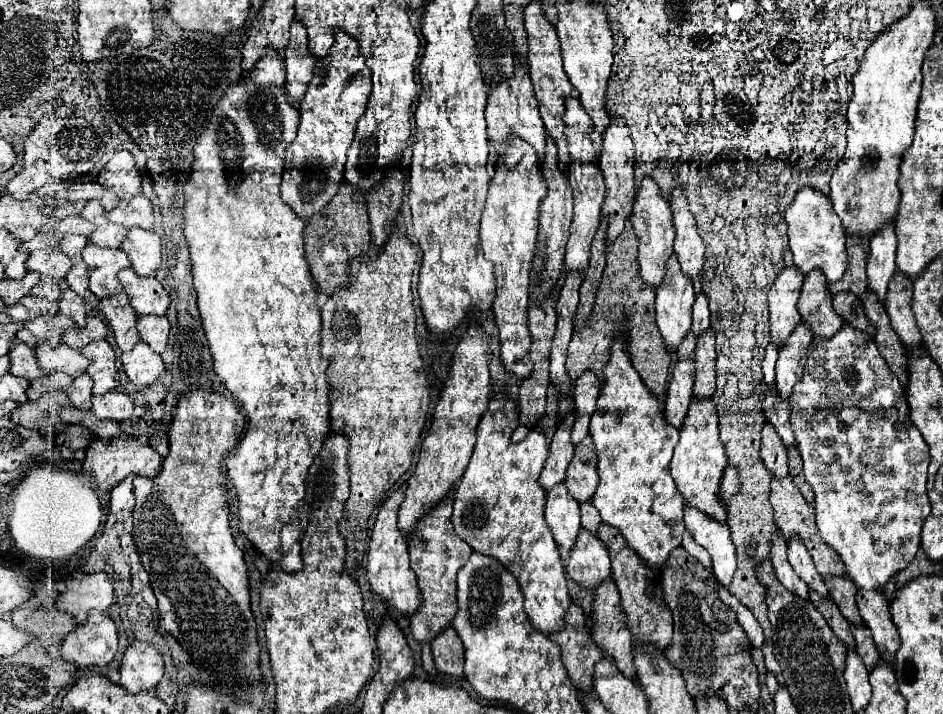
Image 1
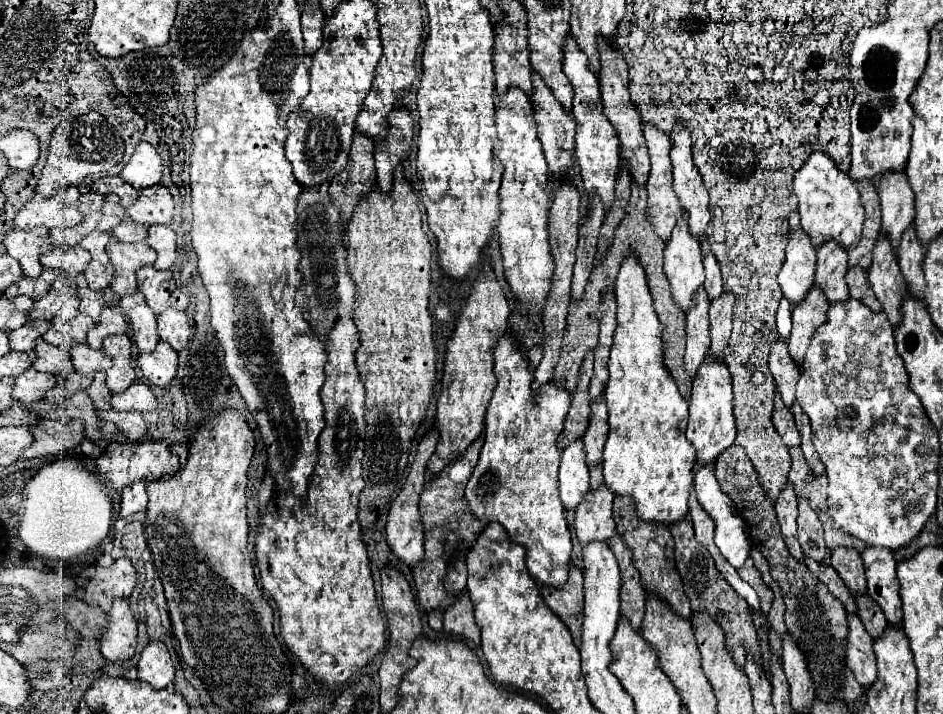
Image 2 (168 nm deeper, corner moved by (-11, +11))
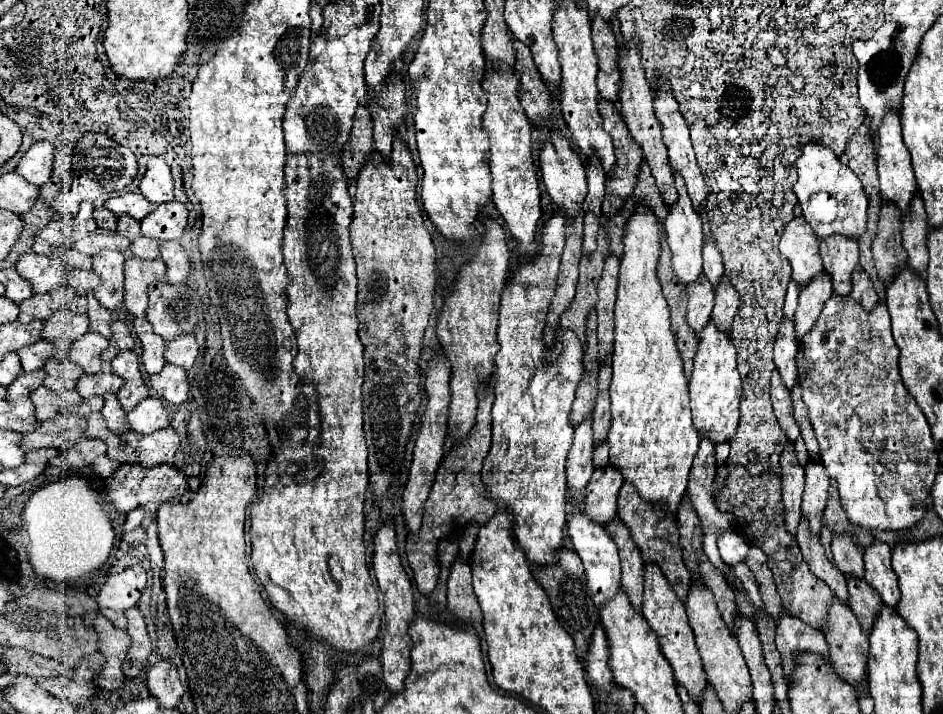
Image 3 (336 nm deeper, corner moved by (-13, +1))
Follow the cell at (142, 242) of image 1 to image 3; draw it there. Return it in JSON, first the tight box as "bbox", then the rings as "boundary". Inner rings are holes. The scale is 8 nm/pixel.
{"bbox":[160,242,190,284],"boundary":[[[162,242],[160,254],[162,254],[164,264],[168,266],[166,280],[170,284],[184,282],[188,278],[188,272],[190,272],[190,260],[188,260],[186,250],[178,242]]]}

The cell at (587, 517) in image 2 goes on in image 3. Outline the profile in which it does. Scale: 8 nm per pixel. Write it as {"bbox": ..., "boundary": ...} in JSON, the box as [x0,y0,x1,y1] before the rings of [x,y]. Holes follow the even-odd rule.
{"bbox":[584,464,624,526],"boundary":[[[612,464],[604,468],[596,468],[584,494],[586,494],[586,510],[594,522],[600,522],[602,526],[612,520],[616,514],[616,500],[618,490],[624,484],[624,478],[620,470]]]}

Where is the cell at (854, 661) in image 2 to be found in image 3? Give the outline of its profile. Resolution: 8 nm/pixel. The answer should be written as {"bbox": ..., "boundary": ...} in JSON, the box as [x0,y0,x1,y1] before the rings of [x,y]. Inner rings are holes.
{"bbox":[822,596,870,686],"boundary":[[[838,596],[832,598],[832,604],[828,608],[828,618],[826,618],[826,624],[824,624],[822,632],[826,636],[830,662],[836,670],[836,674],[852,686],[860,684],[862,676],[866,672],[866,660],[868,660],[868,646],[870,644],[868,644],[868,636],[862,632],[862,628],[858,624],[858,618],[850,610],[850,606],[846,602],[842,602]]]}

